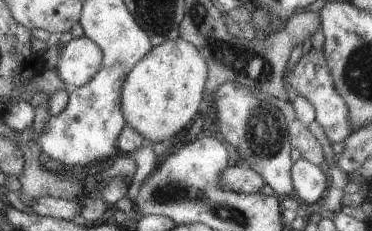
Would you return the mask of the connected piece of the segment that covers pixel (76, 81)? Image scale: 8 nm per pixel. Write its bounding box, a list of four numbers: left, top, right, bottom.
[55,36,102,89]

